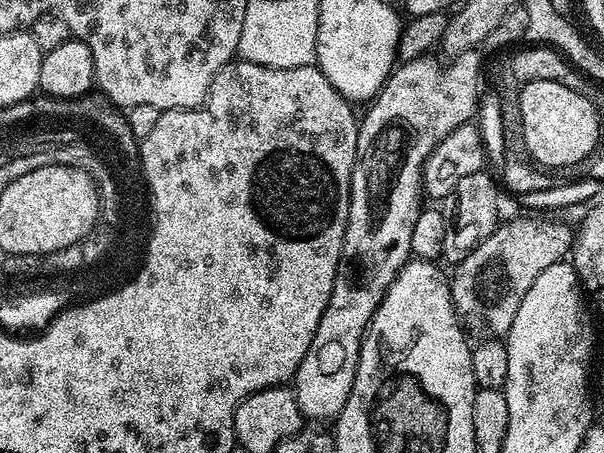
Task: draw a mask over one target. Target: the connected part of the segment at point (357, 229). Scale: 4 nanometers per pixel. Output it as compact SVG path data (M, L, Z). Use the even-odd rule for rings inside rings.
M476 50L460 52L447 61L445 68L440 68L432 54L403 61L367 105L368 113L359 121L358 146L350 182L350 214L340 265L334 278L334 290L322 314L322 322L318 322L318 330L310 342L310 350L306 350L306 358L302 358L294 377L296 401L305 421L335 421L346 406L346 398L350 398L356 367L360 361L360 343L364 341L364 330L374 318L390 282L394 282L402 266L412 256L410 230L414 230L414 221L422 211L420 200L422 201L426 158L432 153L434 146L443 144L444 139L458 126L469 123L480 104L482 70L480 74L478 53Z

